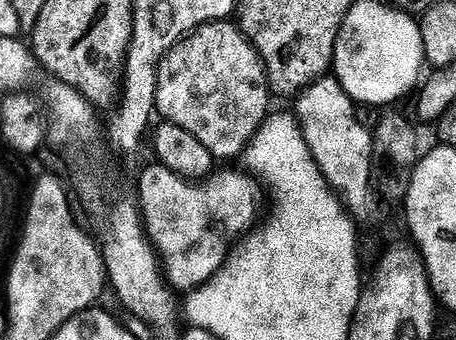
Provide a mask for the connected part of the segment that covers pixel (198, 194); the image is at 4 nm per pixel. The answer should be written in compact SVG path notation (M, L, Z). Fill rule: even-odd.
M158 162L152 165L152 168L145 169L143 173L140 171L137 176L138 211L143 212L141 223L147 239L151 241L161 261L161 271L168 285L176 293L180 292L179 294L193 292L203 284L209 283L222 270L237 242L242 241L256 227L254 224L259 216L259 186L261 187L261 184L258 179L252 178L243 170L240 172L219 170L196 182L177 175L176 172L164 168Z

